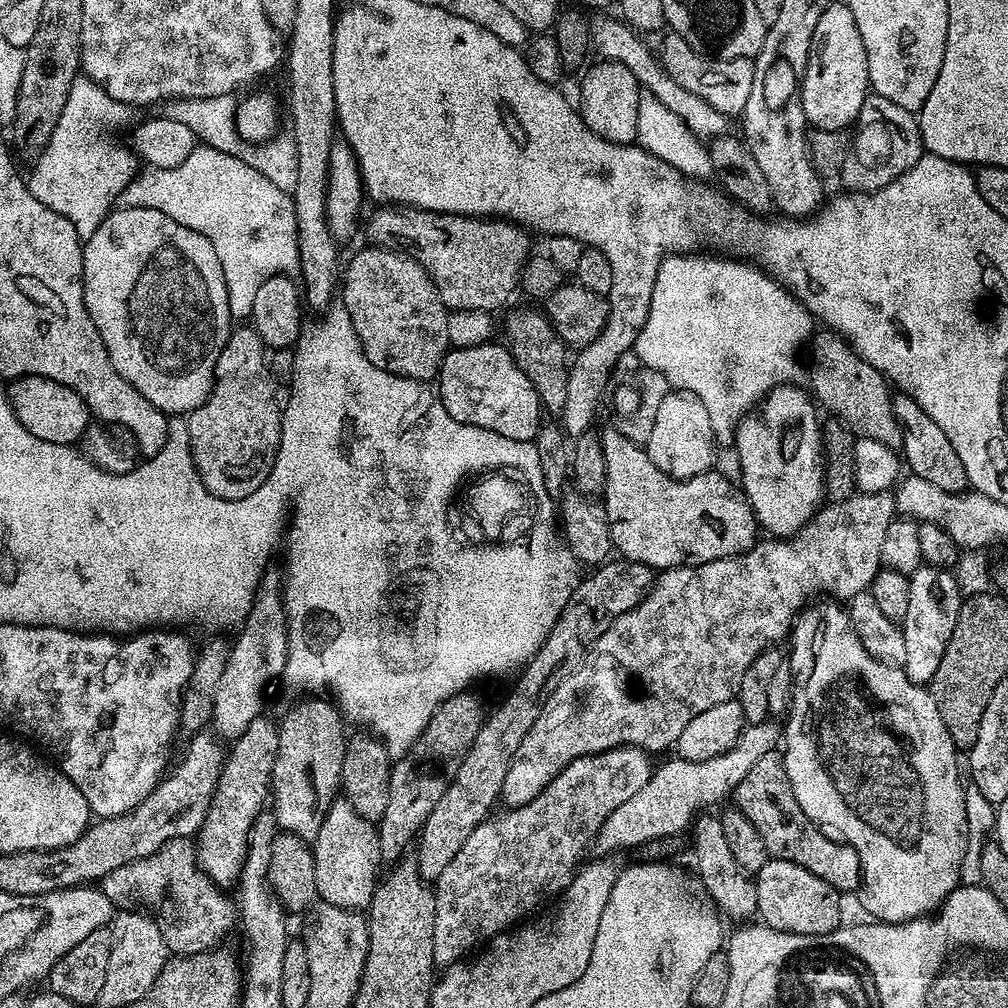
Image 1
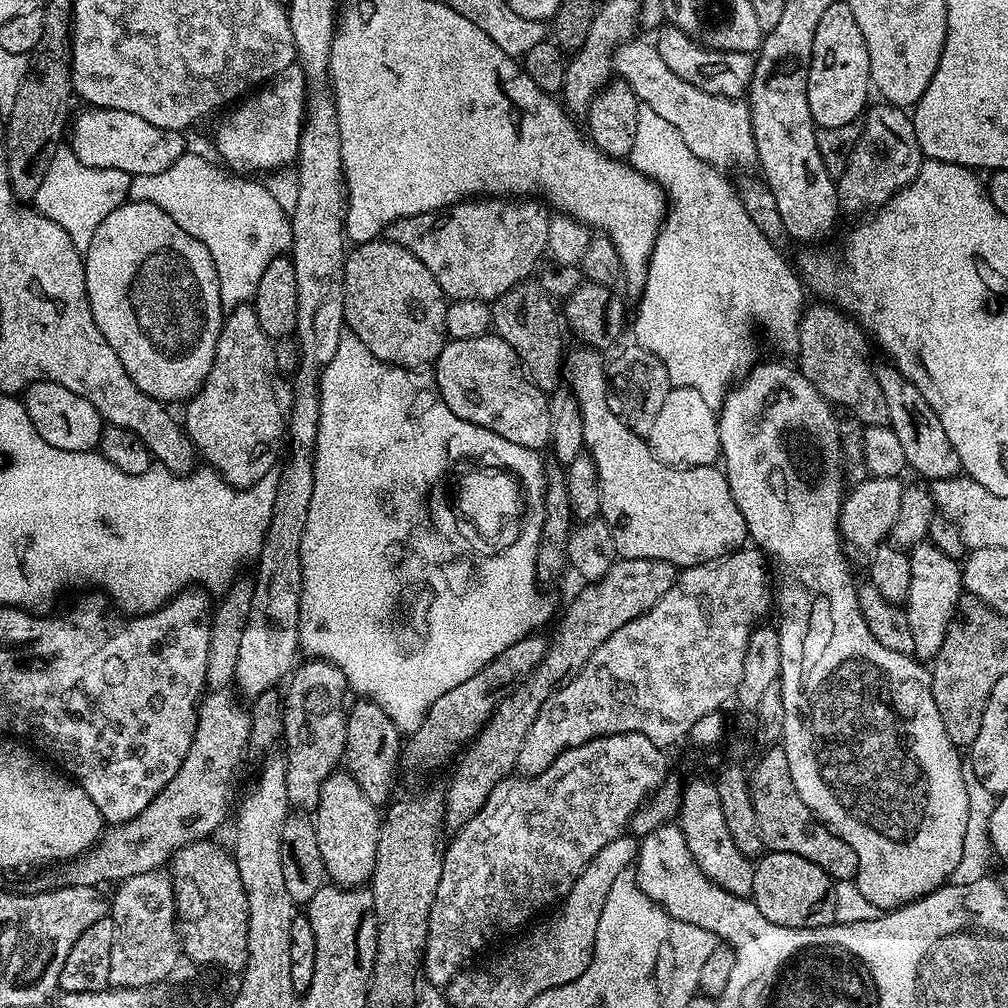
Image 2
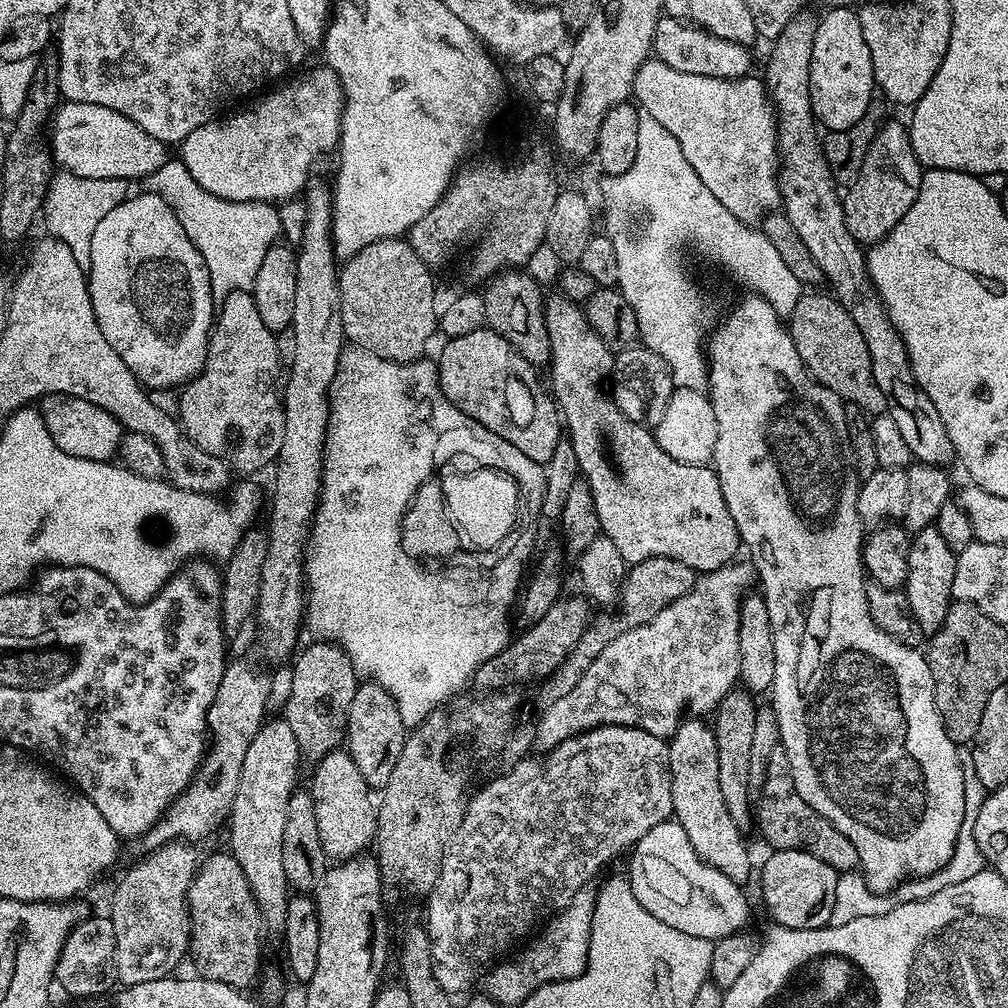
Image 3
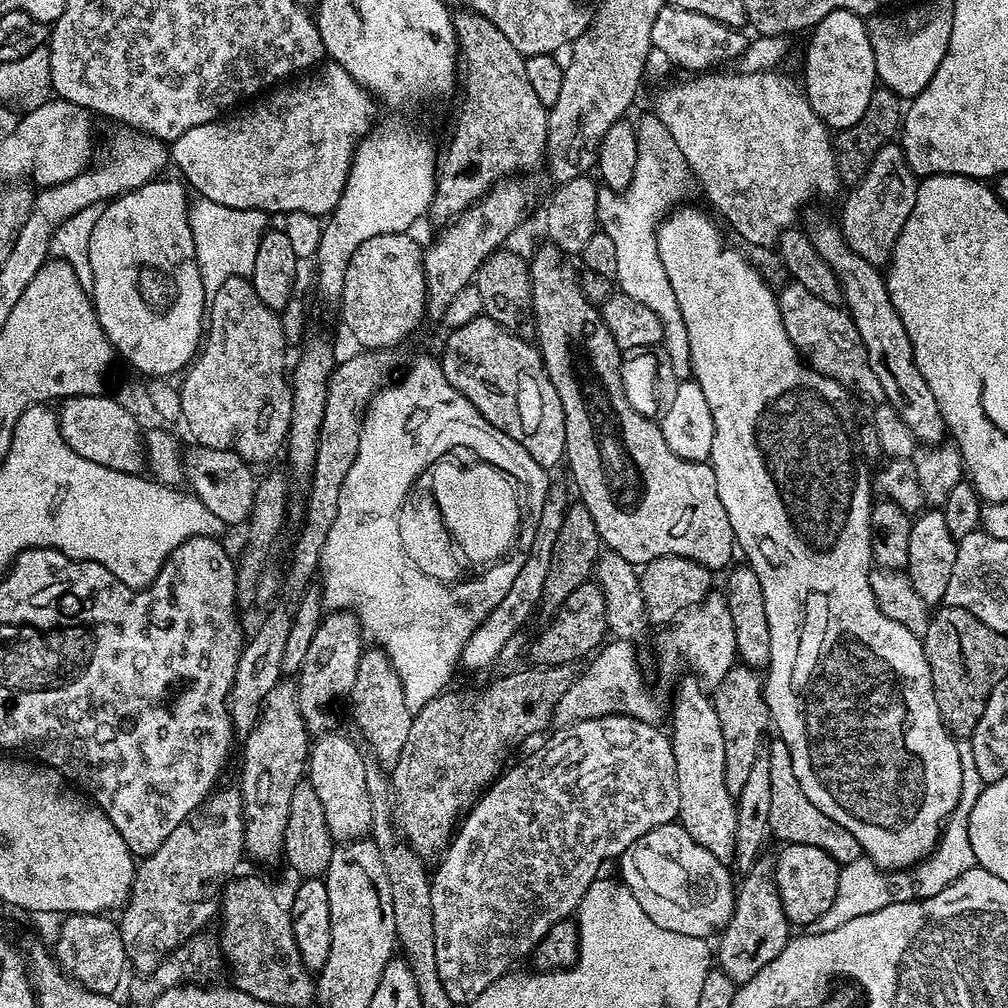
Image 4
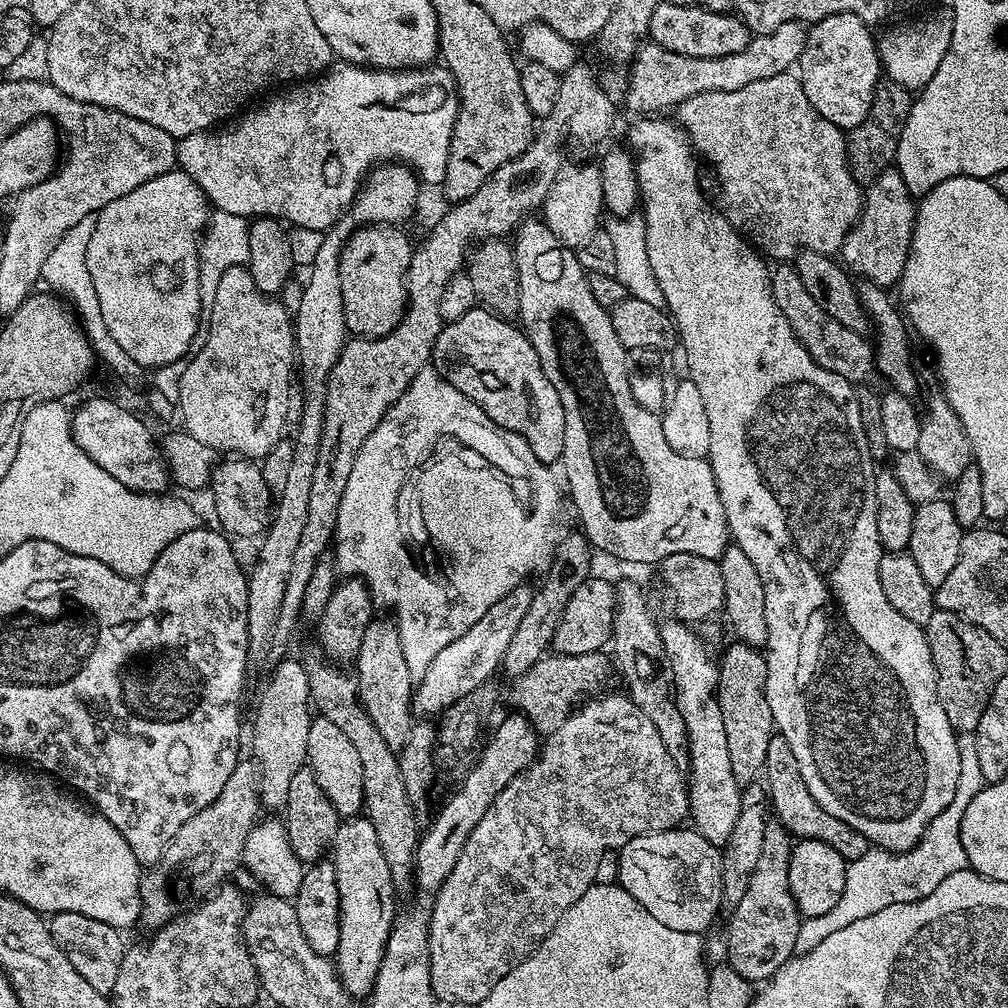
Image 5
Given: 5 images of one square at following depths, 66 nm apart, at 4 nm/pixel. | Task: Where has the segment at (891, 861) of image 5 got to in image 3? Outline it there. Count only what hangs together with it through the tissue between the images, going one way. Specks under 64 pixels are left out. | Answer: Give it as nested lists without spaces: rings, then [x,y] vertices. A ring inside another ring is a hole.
[[[957,747],[956,753],[964,775],[966,802],[964,803],[964,821],[960,824],[954,854],[950,858],[950,862],[934,874],[922,876],[915,880],[905,880],[893,892],[869,892],[868,883],[864,881],[864,877],[859,871],[839,873],[838,886],[834,889],[834,910],[832,911],[831,926],[842,926],[846,922],[854,922],[854,918],[870,918],[878,914],[886,914],[894,905],[925,900],[934,894],[938,894],[938,890],[946,890],[946,886],[955,886],[958,882],[966,882],[966,878],[985,871],[986,861],[982,850],[978,850],[978,842],[972,831],[974,830],[978,810],[984,804],[986,789],[982,786],[982,782],[978,782],[978,774],[974,774],[974,754],[971,747]]]

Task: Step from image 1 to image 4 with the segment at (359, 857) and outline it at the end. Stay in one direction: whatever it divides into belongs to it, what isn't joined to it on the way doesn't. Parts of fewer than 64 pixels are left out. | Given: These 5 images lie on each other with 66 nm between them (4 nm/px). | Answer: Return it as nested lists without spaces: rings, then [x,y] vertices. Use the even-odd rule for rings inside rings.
[[[329,730],[315,737],[308,754],[307,783],[322,802],[326,826],[333,841],[347,842],[369,835],[372,826],[372,803],[366,790],[366,757],[348,736]]]

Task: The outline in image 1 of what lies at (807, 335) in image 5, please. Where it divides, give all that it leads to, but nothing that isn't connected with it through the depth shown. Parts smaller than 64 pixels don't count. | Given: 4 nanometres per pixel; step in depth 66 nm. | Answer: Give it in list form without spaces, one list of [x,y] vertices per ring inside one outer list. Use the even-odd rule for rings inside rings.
[[[817,331],[811,337],[811,348],[812,388],[810,387],[810,392],[818,401],[819,407],[825,413],[828,411],[828,414],[843,422],[853,436],[874,438],[876,442],[886,442],[886,446],[891,448],[903,449],[904,430],[896,420],[892,409],[894,392],[889,381],[884,379],[884,375],[874,370],[870,362],[863,360],[839,332]]]

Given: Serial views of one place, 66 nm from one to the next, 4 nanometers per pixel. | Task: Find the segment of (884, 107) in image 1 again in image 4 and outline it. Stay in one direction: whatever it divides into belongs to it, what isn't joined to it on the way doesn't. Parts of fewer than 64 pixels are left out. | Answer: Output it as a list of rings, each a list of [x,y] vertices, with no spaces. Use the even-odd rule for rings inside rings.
[[[899,143],[882,146],[870,170],[866,170],[860,183],[849,192],[852,193],[845,198],[838,219],[841,234],[858,258],[866,258],[866,262],[877,266],[887,265],[898,236],[902,234],[902,226],[906,226],[906,218],[910,218],[910,210],[914,210],[918,198],[918,177],[910,170]]]

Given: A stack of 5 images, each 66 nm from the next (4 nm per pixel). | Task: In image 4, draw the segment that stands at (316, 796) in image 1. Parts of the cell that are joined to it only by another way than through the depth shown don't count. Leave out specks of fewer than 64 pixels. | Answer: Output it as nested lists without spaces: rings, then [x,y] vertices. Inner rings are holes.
[[[351,610],[329,611],[314,631],[298,673],[296,697],[309,733],[323,734],[333,727],[332,703],[351,693],[354,678],[358,678],[361,651],[362,633],[356,613]]]

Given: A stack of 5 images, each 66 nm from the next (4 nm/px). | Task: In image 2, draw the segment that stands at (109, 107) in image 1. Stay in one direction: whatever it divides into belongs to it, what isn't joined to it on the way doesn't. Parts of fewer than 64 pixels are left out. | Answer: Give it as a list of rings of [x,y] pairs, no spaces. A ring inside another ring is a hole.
[[[61,146],[52,155],[46,178],[42,178],[42,186],[38,186],[34,207],[50,218],[50,222],[58,222],[58,226],[70,234],[70,242],[74,242],[76,248],[87,250],[94,239],[94,230],[98,230],[106,214],[118,210],[128,200],[131,181],[132,177],[122,170],[86,166],[78,162],[78,158],[67,147]]]

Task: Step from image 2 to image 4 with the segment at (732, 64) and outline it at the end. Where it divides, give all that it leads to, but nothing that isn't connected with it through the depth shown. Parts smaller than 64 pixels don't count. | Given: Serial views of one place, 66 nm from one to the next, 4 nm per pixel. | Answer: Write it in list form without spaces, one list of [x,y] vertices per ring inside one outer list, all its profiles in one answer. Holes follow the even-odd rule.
[[[666,6],[661,10],[654,22],[654,27],[650,29],[653,49],[663,56],[669,65],[677,64],[680,68],[689,68],[692,71],[689,73],[692,74],[704,74],[709,70],[719,69],[716,68],[719,64],[728,64],[731,60],[732,63],[739,61],[750,43],[749,37],[744,37],[744,34],[739,28],[731,28],[714,18],[706,18],[706,14],[694,14],[694,10],[682,10],[671,6]]]

